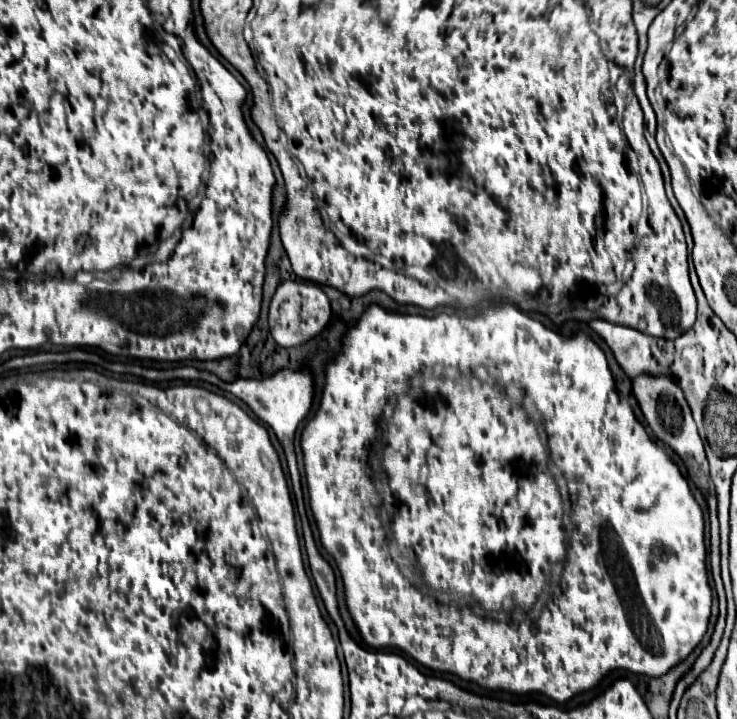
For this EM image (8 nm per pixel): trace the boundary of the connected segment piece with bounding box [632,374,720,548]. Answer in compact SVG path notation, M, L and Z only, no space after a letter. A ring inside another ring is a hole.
M644 374L644 376L636 376L632 380L634 386L634 396L652 428L652 432L656 434L658 440L662 440L664 444L668 444L686 464L690 478L694 480L694 484L702 490L702 494L706 496L708 508L710 508L710 522L712 522L712 546L710 548L718 548L718 500L716 500L716 490L710 478L710 470L708 470L708 460L704 454L704 444L700 440L700 434L696 430L696 424L692 420L692 412L690 406L684 398L684 392L680 390L680 386L676 384L676 380L672 380L666 374Z

